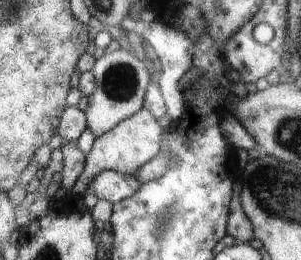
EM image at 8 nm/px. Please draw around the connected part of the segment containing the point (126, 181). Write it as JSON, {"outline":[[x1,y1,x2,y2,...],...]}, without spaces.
{"outline":[[109,169,92,180,89,192,95,193,101,200,116,204,135,196,143,186,138,176]]}

